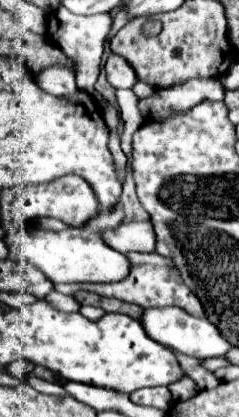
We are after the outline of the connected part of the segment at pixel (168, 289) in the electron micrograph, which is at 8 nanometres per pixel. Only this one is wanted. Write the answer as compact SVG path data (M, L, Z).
M128 252L126 256L130 258L130 264L132 264L130 274L116 284L56 284L56 290L62 292L62 294L70 294L70 296L76 294L78 290L88 290L88 292L96 292L98 296L118 298L118 300L124 300L124 302L138 304L142 308L180 306L182 310L186 310L188 314L192 314L196 318L204 316L204 308L202 308L200 300L188 288L184 288L180 272L172 264L172 260L166 260L160 254L140 254L140 252Z

